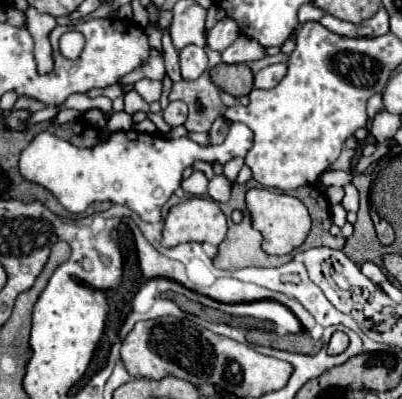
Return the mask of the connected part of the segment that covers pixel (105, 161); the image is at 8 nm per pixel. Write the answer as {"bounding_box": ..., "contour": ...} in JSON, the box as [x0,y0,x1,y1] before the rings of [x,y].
{"bounding_box":[19,122,253,222],"contour":[[[233,122],[225,142],[201,146],[189,138],[161,138],[139,130],[113,132],[93,148],[77,148],[49,132],[41,132],[21,152],[19,172],[25,180],[45,186],[67,212],[81,214],[93,202],[111,202],[131,208],[145,222],[159,222],[161,208],[181,184],[181,174],[195,160],[225,164],[235,156],[245,156],[253,146],[253,132],[241,122]]]}

